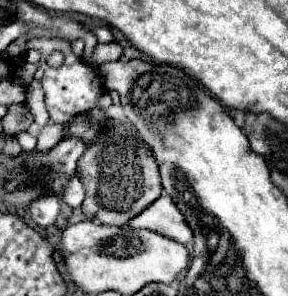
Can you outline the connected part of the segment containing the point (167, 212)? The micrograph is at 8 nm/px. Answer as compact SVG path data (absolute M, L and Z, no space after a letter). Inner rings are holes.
M170 195L158 197L150 207L142 211L142 215L136 215L130 221L130 227L134 229L148 229L158 235L166 235L168 239L174 239L182 245L190 245L194 239L194 233L190 231L184 215L178 211Z

